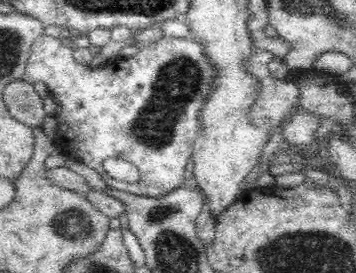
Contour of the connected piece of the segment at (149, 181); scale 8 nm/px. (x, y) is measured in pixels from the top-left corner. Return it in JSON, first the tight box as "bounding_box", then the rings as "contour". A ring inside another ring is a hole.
{"bounding_box":[22,33,215,197],"contour":[[[44,33],[32,43],[22,78],[29,84],[44,83],[57,103],[53,115],[58,126],[56,147],[96,170],[109,187],[122,192],[159,197],[186,185],[185,165],[194,152],[199,129],[198,115],[215,81],[215,67],[206,57],[202,45],[187,38],[163,36],[155,42],[146,43],[133,56],[105,62],[101,69],[80,64],[73,58],[73,51],[75,48],[61,44],[58,37]],[[109,157],[133,163],[139,170],[139,181],[130,184],[113,179],[103,167],[103,161]]]}

